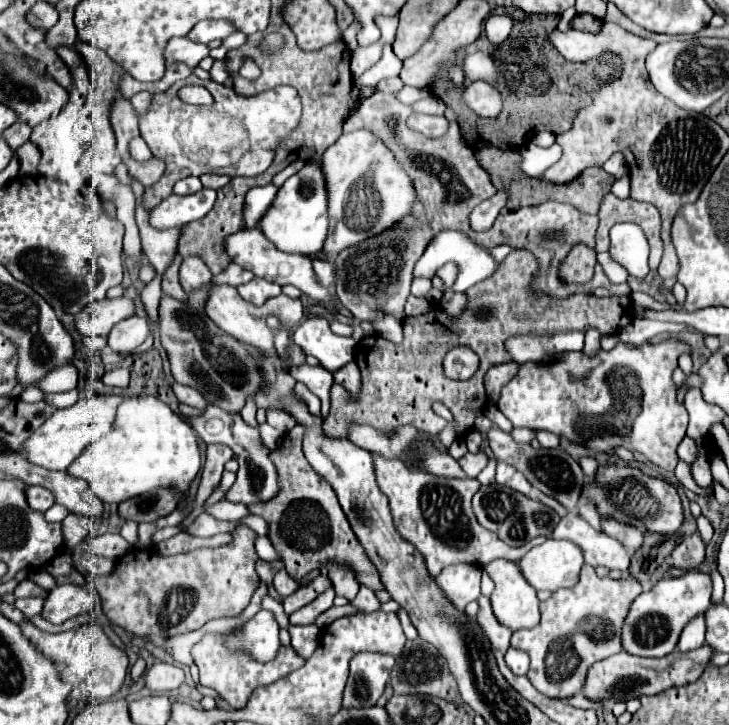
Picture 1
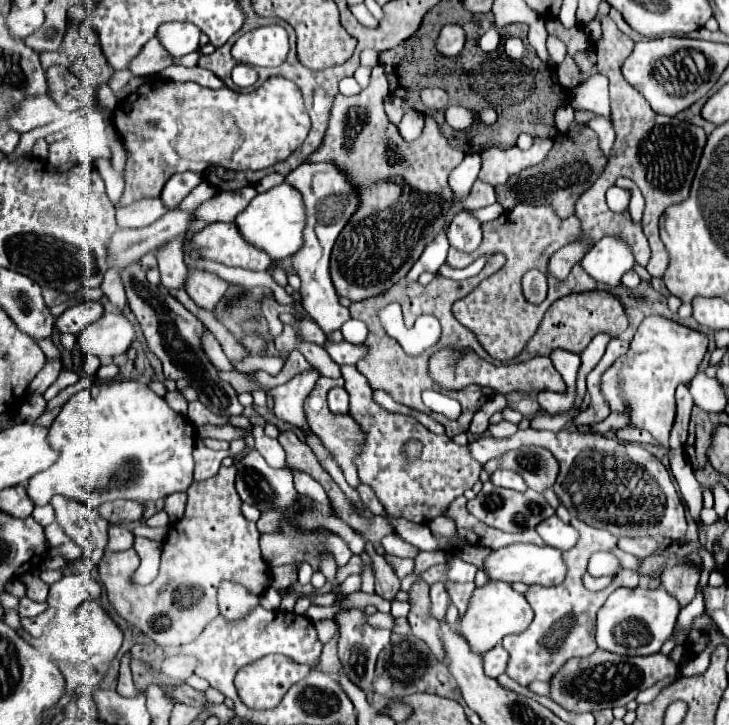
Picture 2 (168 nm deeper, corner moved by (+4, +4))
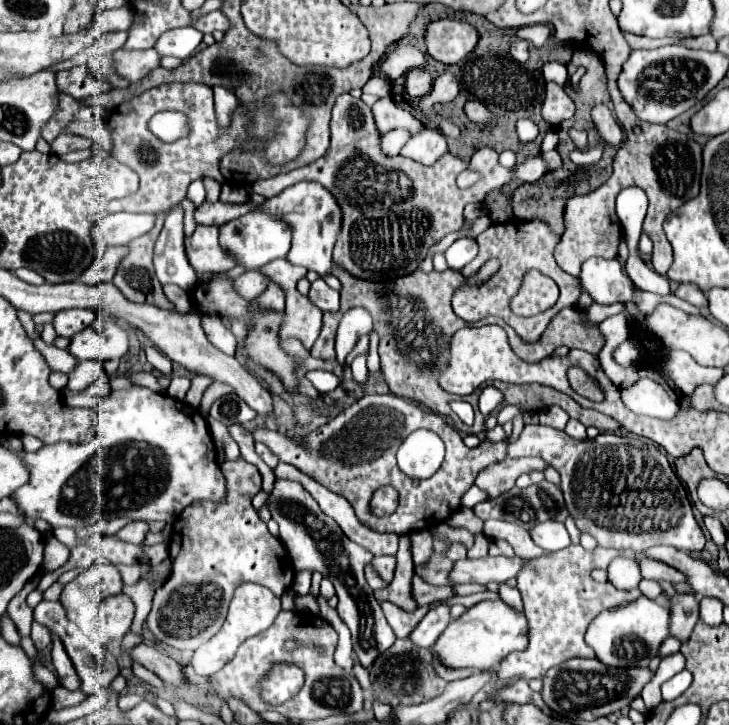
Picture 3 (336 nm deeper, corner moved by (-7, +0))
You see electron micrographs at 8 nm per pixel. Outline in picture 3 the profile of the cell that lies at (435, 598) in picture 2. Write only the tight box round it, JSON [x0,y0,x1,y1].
[410,606,450,648]

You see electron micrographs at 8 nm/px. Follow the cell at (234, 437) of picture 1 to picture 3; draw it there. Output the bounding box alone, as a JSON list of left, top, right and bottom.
[266,478,396,668]

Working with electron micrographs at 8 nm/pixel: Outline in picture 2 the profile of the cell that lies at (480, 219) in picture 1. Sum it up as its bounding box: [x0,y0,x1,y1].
[447,210,481,252]

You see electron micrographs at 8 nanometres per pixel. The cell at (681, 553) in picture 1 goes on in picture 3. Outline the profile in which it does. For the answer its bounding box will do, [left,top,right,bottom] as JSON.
[670,592,700,642]

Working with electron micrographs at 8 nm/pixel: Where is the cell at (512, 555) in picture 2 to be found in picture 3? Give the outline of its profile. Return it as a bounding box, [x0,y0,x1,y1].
[450,556,528,584]

